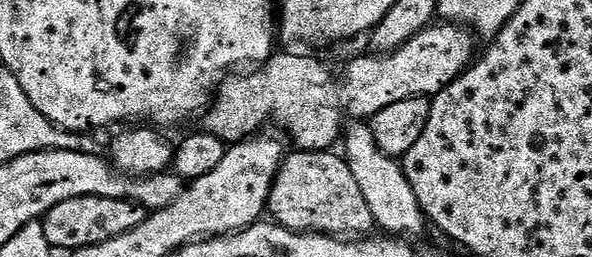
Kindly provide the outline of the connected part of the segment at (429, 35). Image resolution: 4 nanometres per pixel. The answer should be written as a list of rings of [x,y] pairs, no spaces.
[[[431,24],[421,30],[412,40],[408,40],[400,49],[391,54],[367,53],[367,58],[358,58],[346,70],[346,82],[354,93],[354,110],[359,119],[369,120],[376,112],[396,104],[399,100],[425,98],[439,94],[448,84],[452,84],[475,61],[474,42],[476,38],[467,27],[457,24]]]

